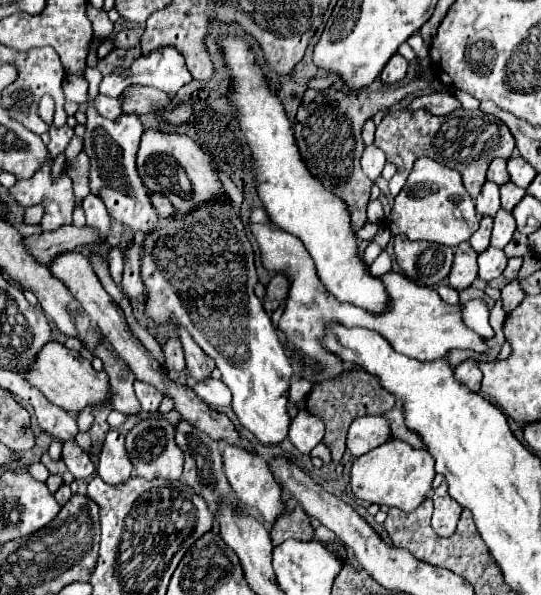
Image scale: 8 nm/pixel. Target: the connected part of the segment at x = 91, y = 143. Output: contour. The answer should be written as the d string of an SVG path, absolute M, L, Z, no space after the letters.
M65 79L65 99L75 103L88 104L86 111L87 131L85 131L85 153L91 157L91 163L101 161L103 165L91 165L91 193L101 197L109 209L109 215L117 219L123 225L129 225L133 229L139 229L143 233L149 233L159 225L159 217L155 209L151 207L149 193L145 185L139 181L139 175L135 173L135 153L139 147L139 137L143 133L143 125L139 121L139 115L121 115L117 119L105 119L96 114L93 101L88 95L88 82L81 79Z

